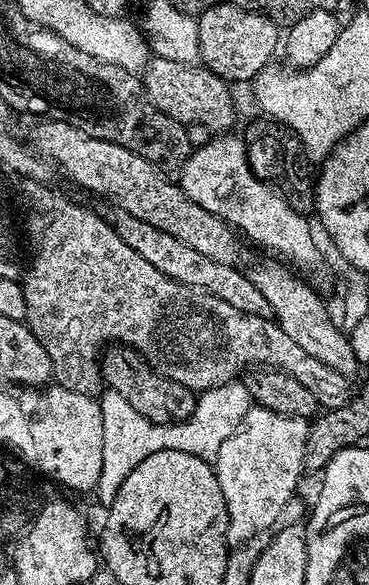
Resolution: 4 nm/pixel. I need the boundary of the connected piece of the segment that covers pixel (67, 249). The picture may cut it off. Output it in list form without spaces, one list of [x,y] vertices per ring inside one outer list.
[[[32,183],[28,187],[28,197],[32,200],[32,225],[40,232],[40,238],[32,253],[32,266],[29,269],[27,266],[22,277],[26,324],[42,347],[46,347],[46,355],[50,355],[55,384],[70,391],[99,394],[102,365],[98,358],[105,346],[115,343],[127,345],[139,353],[155,372],[193,391],[222,387],[237,380],[245,371],[267,366],[281,369],[286,375],[298,379],[298,383],[302,383],[302,387],[306,387],[306,391],[310,391],[325,410],[341,409],[348,404],[349,378],[338,375],[338,371],[326,367],[326,363],[318,363],[314,355],[306,355],[306,351],[302,351],[302,347],[298,347],[298,343],[294,343],[294,339],[290,339],[275,320],[243,313],[238,311],[238,307],[230,307],[230,303],[202,289],[191,289],[162,275],[162,271],[146,263],[138,251],[126,247],[109,218],[107,221],[94,210],[79,205],[74,198],[51,189],[51,184]]]

